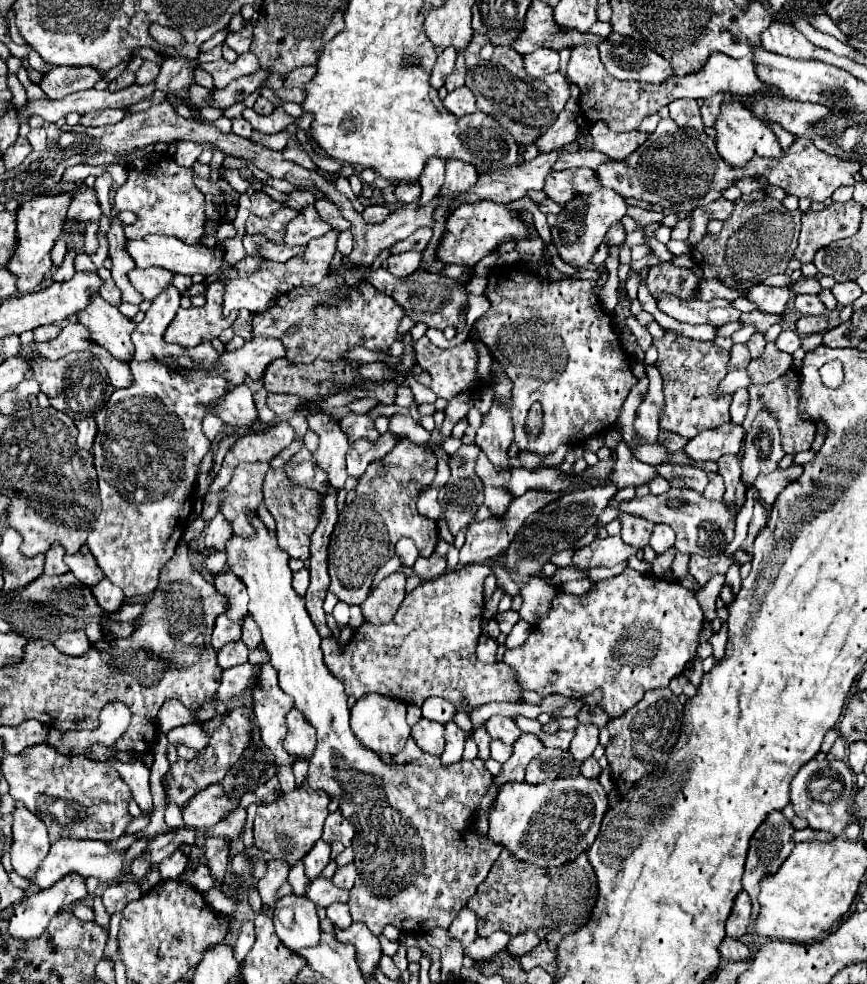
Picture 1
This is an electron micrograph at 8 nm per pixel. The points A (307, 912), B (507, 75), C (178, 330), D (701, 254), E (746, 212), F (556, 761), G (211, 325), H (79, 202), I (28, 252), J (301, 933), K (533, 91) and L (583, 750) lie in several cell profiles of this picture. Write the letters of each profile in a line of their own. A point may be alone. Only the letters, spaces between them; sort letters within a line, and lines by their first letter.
A J
B K
C G
D E
F
H
I
L

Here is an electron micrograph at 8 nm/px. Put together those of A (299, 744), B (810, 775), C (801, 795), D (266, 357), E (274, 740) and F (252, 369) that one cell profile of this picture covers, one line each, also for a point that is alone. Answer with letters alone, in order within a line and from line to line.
A
B C
D F
E

